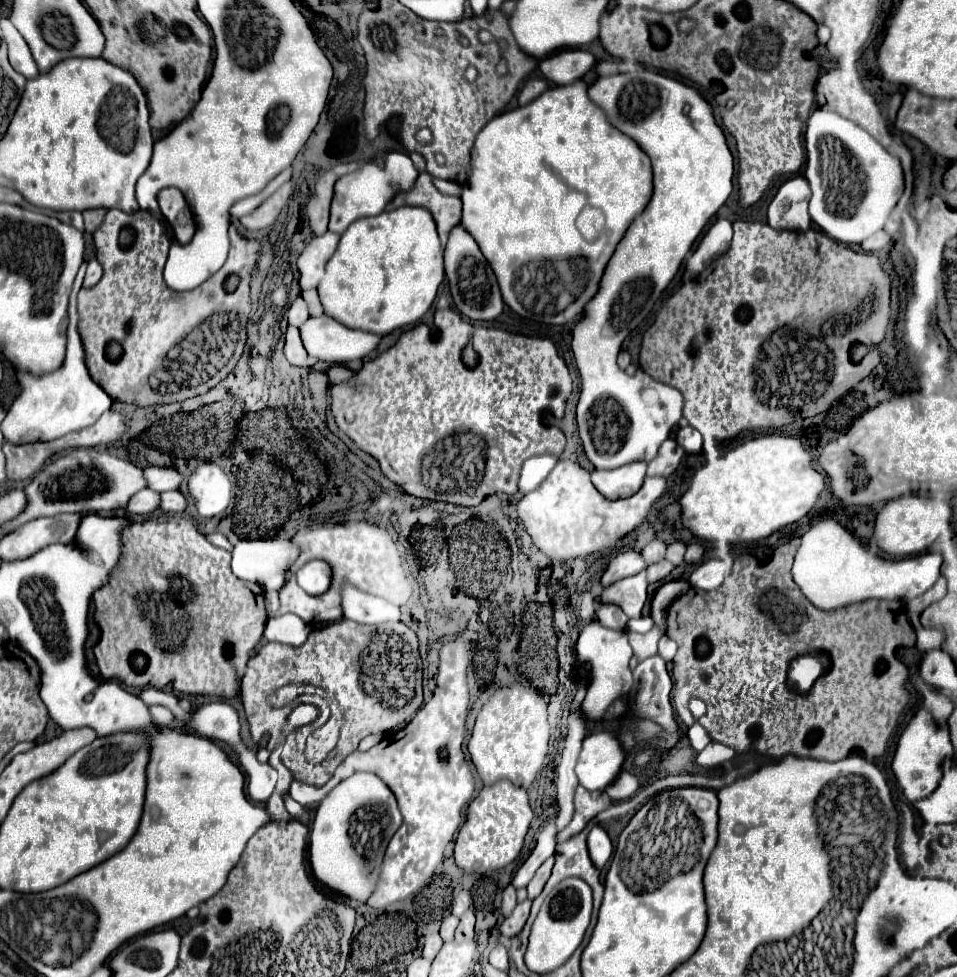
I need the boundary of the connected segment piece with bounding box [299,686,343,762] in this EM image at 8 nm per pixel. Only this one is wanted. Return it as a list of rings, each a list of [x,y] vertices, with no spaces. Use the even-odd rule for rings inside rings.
[[[299,686],[299,694],[303,694],[303,688],[305,692],[309,694],[321,694],[329,700],[329,706],[331,706],[331,718],[325,726],[321,726],[319,730],[315,730],[309,740],[307,740],[307,748],[305,748],[305,756],[311,760],[311,762],[323,762],[323,758],[335,748],[337,744],[337,738],[339,738],[339,728],[341,728],[341,722],[343,722],[343,712],[339,708],[339,704],[329,698],[321,688],[313,688],[313,686]]]

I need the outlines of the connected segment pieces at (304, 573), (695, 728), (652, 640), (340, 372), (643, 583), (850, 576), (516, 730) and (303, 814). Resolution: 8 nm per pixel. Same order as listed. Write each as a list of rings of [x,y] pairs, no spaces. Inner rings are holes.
[[[311,560],[303,564],[297,574],[297,584],[311,596],[323,594],[331,586],[331,570],[329,564],[323,560]]]
[[[694,724],[686,731],[690,745],[698,753],[701,752],[711,741],[705,729],[699,724]]]
[[[654,626],[645,634],[630,634],[629,643],[632,646],[633,654],[639,660],[645,660],[658,652],[658,642],[665,633],[657,626]]]
[[[331,364],[327,370],[325,370],[325,374],[327,374],[327,380],[329,380],[329,386],[337,386],[337,384],[349,384],[349,382],[353,382],[353,370],[351,368],[347,368],[345,364]]]
[[[645,572],[623,578],[611,586],[607,586],[601,594],[603,604],[619,606],[629,618],[639,618],[643,604],[647,600],[647,580]]]
[[[827,518],[811,526],[801,536],[801,546],[793,562],[793,580],[803,596],[819,610],[837,610],[865,600],[911,600],[927,592],[941,576],[941,554],[923,554],[903,560],[885,560],[867,552],[835,520]]]
[[[519,682],[509,688],[499,688],[481,708],[467,750],[485,786],[495,784],[497,780],[509,780],[519,788],[529,788],[545,762],[547,744],[547,702],[539,690],[527,682]]]
[[[289,792],[285,794],[285,806],[287,806],[287,812],[294,816],[299,822],[304,825],[309,825],[310,815],[299,802],[295,802],[291,796],[289,796]]]

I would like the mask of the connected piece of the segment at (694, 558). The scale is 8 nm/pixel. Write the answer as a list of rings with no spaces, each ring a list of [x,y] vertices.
[[[693,542],[687,546],[687,552],[685,552],[685,564],[699,564],[701,558],[703,558],[703,546],[699,542]]]

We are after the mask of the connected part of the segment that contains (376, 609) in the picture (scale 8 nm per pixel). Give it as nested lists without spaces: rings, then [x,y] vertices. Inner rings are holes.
[[[349,584],[344,586],[341,594],[344,618],[355,620],[359,624],[381,624],[399,620],[399,608],[395,604],[369,596]]]

